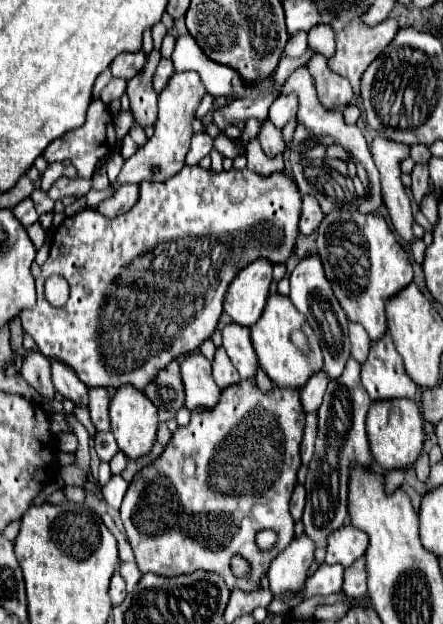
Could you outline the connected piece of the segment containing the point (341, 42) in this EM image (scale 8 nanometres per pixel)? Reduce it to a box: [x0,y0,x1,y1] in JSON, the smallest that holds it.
[328,18,398,96]

